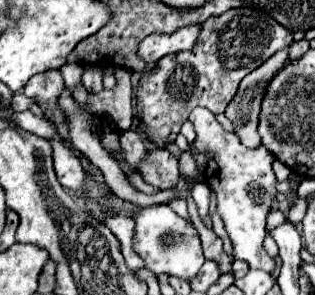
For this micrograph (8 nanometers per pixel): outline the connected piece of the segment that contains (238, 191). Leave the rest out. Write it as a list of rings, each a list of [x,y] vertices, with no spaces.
[[[203,107],[193,109],[189,121],[195,125],[195,131],[197,131],[197,141],[195,141],[197,149],[207,155],[205,177],[207,177],[207,183],[217,193],[217,211],[233,243],[233,257],[245,261],[251,269],[263,269],[267,273],[273,273],[275,259],[269,257],[263,249],[263,239],[267,235],[265,219],[277,197],[277,191],[275,191],[277,179],[271,169],[271,163],[275,161],[273,153],[269,153],[263,145],[257,149],[243,147],[239,137],[235,133],[227,133],[217,123],[215,115]]]

